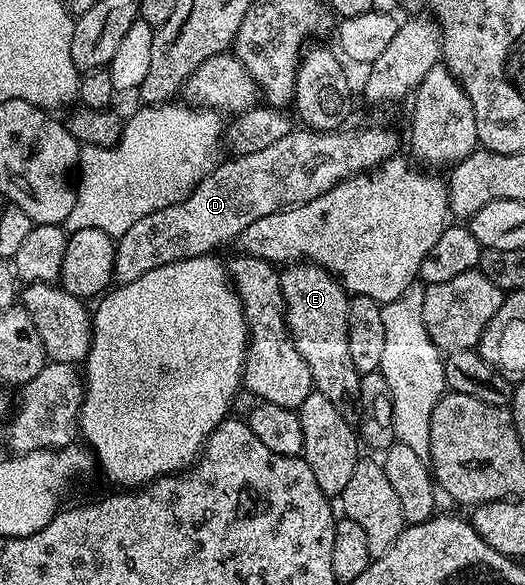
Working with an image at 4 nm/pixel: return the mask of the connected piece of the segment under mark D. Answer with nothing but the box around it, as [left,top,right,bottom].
[114,127,399,285]

